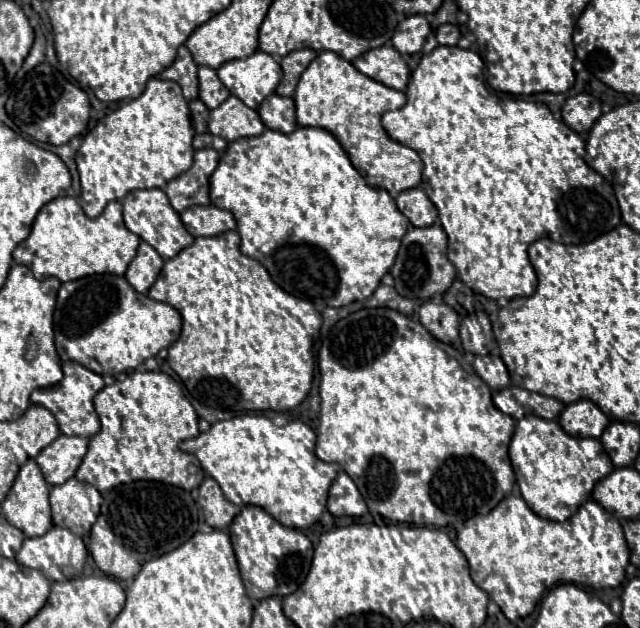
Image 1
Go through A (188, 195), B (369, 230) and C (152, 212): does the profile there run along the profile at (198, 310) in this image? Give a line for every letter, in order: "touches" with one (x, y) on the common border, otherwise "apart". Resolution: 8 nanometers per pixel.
A: apart
B: touches (268, 272)
C: touches (181, 250)

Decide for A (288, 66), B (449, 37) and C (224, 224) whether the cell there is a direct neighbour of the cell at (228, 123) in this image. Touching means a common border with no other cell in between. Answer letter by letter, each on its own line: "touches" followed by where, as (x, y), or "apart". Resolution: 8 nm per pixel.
A: apart
B: apart
C: apart

